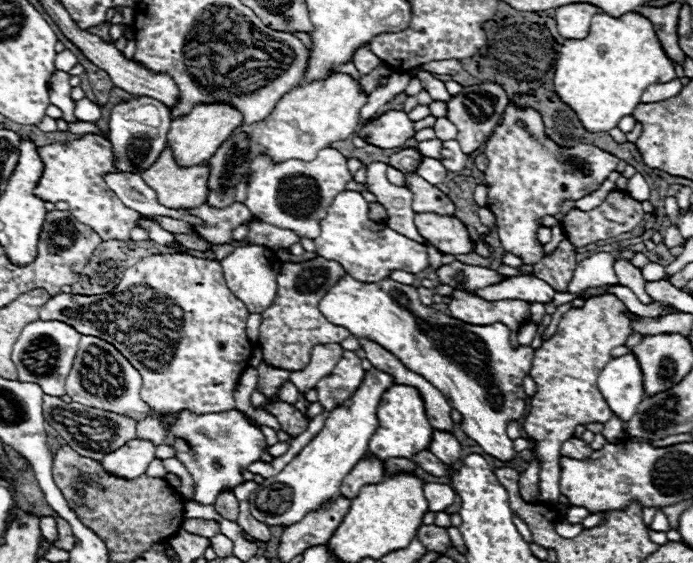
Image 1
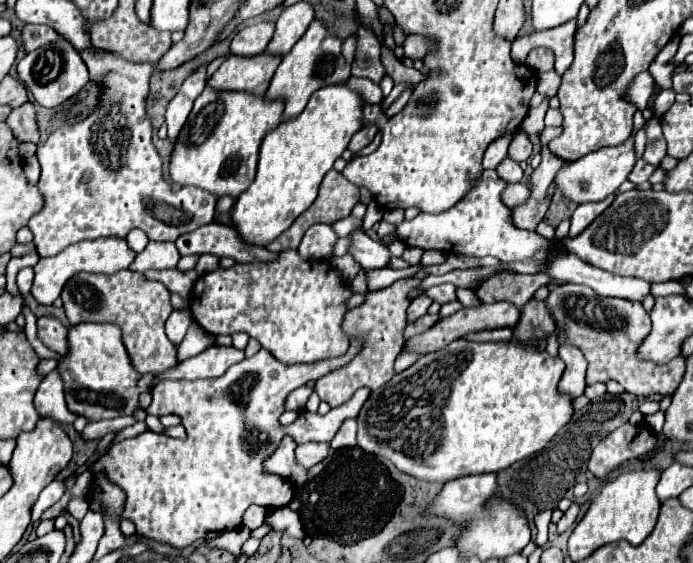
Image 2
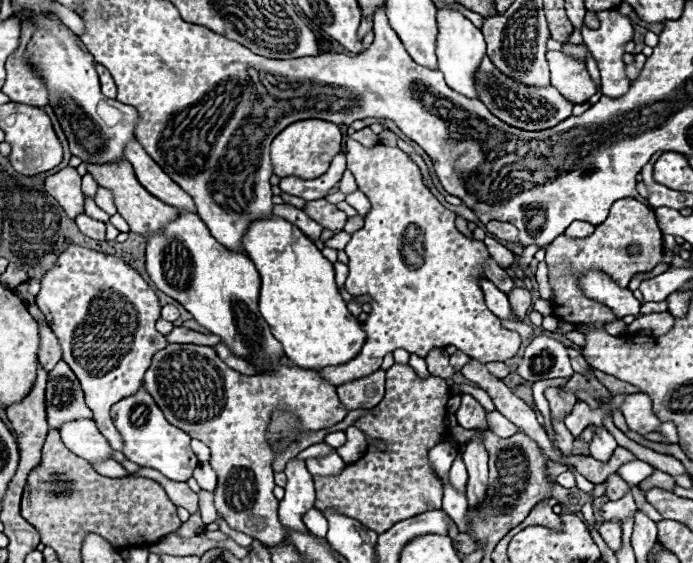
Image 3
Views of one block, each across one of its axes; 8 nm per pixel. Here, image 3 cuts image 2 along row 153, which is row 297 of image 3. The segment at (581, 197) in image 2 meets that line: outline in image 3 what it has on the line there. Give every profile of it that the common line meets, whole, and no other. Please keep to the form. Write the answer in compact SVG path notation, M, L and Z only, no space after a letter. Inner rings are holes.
M592 270L592 272L582 274L580 286L588 298L594 298L594 300L606 304L608 308L612 308L612 312L618 318L640 314L640 302L632 296L632 292L628 288L618 288L614 284L614 280L610 280L602 272Z

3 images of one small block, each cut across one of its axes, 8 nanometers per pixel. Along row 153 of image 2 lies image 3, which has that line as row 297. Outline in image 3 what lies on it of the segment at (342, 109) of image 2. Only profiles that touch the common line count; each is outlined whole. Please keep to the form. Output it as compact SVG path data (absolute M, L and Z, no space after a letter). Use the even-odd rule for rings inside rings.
M278 216L256 220L244 236L244 248L262 276L262 290L260 290L260 304L258 304L260 314L270 324L272 334L282 342L284 352L294 366L320 370L328 366L346 364L348 360L358 356L366 340L362 324L358 322L358 318L350 314L344 298L338 292L332 262L322 256L316 244L308 240L308 236L300 232L300 228L296 228L294 224Z

